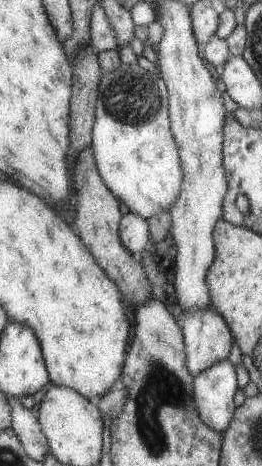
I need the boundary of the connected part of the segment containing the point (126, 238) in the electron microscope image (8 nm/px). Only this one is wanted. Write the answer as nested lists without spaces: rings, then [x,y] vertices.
[[[129,210],[123,215],[120,226],[120,237],[123,245],[135,256],[142,257],[143,249],[151,241],[151,225],[149,219],[141,217],[139,213]]]

